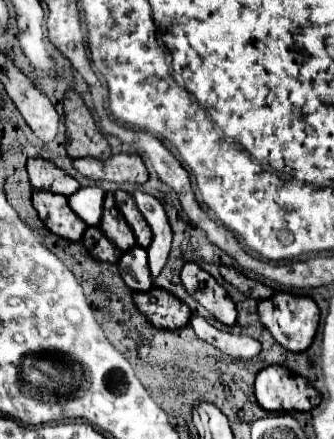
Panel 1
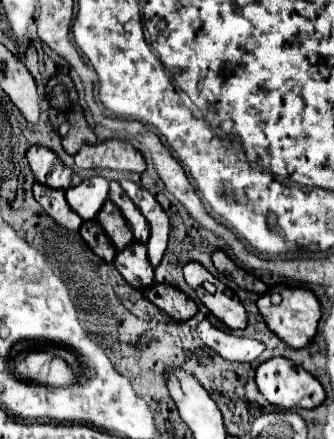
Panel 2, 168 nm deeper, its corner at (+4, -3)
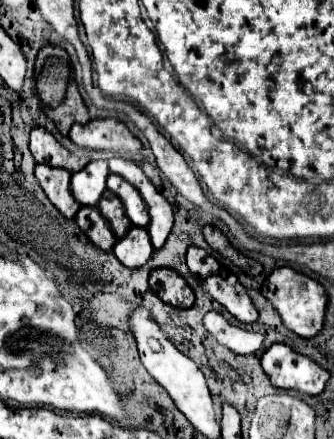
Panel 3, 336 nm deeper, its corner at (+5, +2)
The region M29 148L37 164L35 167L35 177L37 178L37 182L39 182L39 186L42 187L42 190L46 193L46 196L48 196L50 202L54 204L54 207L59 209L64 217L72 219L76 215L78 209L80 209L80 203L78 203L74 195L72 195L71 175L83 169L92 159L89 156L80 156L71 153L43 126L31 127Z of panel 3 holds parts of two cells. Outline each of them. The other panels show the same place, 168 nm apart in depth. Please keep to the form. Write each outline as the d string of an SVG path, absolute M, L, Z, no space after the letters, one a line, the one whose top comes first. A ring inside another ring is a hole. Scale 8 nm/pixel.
M32 126L29 134L29 148L36 164L58 167L76 173L92 159L85 155L71 153L63 147L43 126Z
M37 164L35 167L35 177L39 186L42 187L54 207L68 219L72 219L80 209L80 203L72 195L71 175L73 175L71 171L58 167L43 164Z

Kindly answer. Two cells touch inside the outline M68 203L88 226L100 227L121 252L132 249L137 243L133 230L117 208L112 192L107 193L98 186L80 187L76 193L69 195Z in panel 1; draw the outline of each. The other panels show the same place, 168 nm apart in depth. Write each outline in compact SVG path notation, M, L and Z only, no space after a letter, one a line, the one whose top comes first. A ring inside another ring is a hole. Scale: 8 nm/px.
M98 186L80 187L76 193L69 195L69 207L88 226L98 226L101 222L106 194L107 192Z
M108 192L104 199L103 213L98 227L121 252L132 249L137 243L133 230L127 224L127 220L121 214L120 209L117 208L112 192Z

